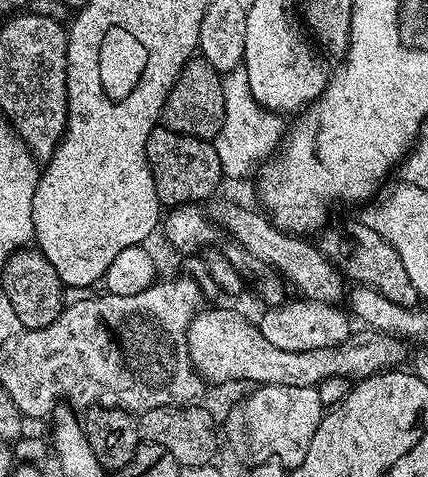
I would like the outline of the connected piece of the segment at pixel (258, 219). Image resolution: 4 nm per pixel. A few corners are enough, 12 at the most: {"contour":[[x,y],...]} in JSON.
{"contour":[[223,202],[213,218],[304,299],[339,304],[345,279],[266,213]]}

